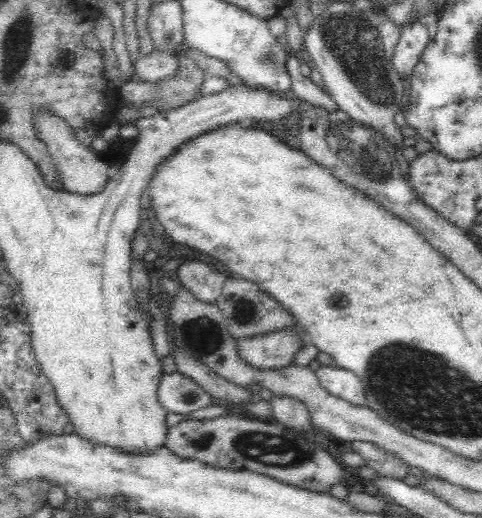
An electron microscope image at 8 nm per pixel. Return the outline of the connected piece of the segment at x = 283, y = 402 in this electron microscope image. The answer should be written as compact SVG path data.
M274 395L269 404L274 422L304 435L315 429L309 410L302 402L288 396Z

